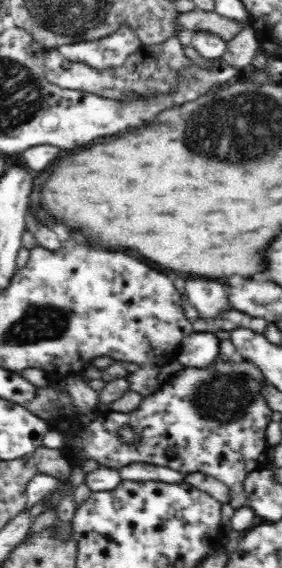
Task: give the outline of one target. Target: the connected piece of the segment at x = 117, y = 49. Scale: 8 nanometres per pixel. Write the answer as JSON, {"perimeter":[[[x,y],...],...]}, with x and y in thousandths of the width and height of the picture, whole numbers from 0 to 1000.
{"perimeter":[[[433,44],[408,58],[337,72],[230,74],[209,81],[209,95],[252,109],[309,111],[340,127],[415,121],[507,83],[479,53]]]}

